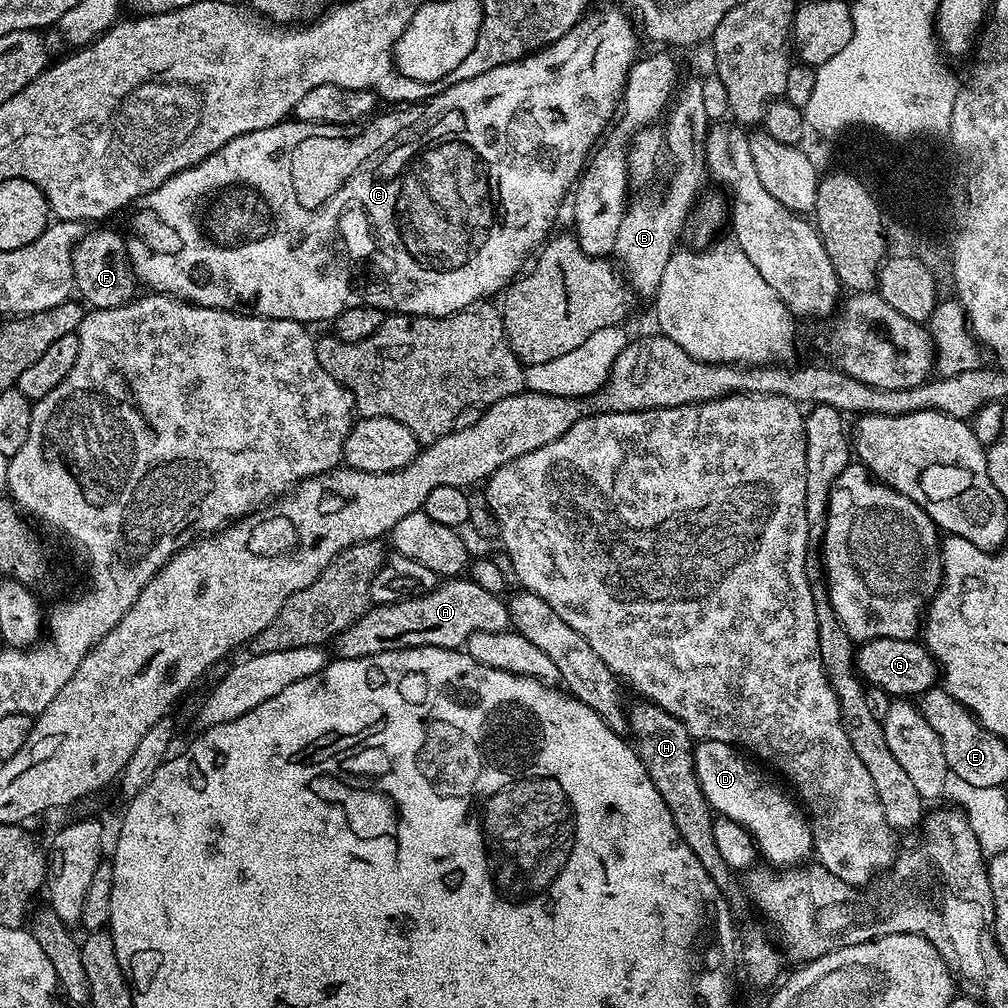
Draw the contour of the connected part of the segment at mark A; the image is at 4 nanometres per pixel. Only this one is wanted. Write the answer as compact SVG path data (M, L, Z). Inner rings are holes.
M448 578L424 596L369 607L358 622L334 637L335 655L342 660L353 660L390 650L426 646L460 650L467 645L470 634L502 632L509 624L508 605L499 595L482 589L469 578Z

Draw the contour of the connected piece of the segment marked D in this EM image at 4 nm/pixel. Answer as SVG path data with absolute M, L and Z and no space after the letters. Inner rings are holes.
M701 740L693 747L692 753L702 794L706 794L706 802L713 813L730 818L747 829L759 855L763 859L765 856L769 860L765 861L773 869L784 870L789 866L803 865L813 855L809 817L791 795L788 797L784 793L785 785L779 779L771 780L755 759L726 742Z

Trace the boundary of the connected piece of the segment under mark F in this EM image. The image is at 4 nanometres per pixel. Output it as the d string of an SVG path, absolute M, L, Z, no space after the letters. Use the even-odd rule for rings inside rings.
M108 226L97 227L100 228L97 232L89 231L81 236L72 250L72 265L76 275L75 291L89 309L117 308L130 303L137 295L138 281L132 270L132 257L128 255L129 241L104 227Z

